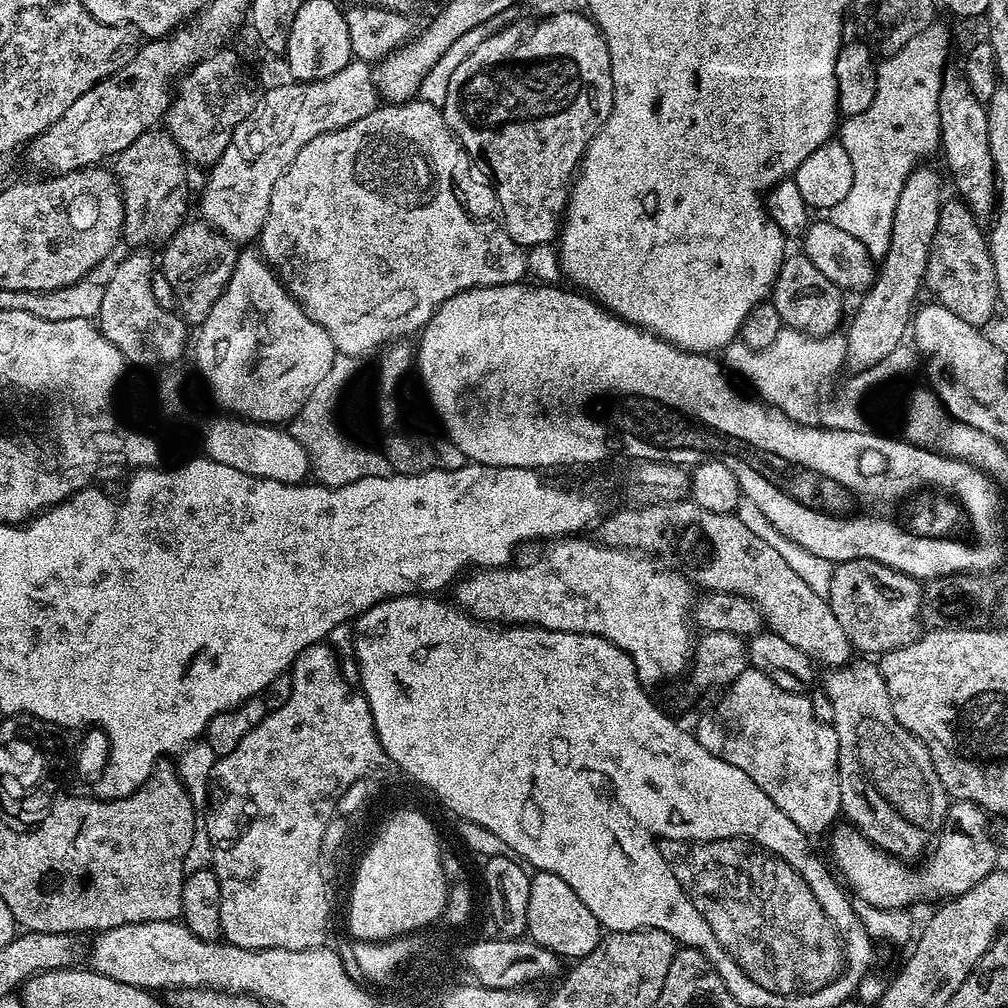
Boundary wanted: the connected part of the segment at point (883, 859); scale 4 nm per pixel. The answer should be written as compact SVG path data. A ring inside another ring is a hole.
M955 801L944 818L942 831L930 855L923 861L925 864L921 868L912 868L916 866L876 848L857 828L844 822L833 827L830 832L831 863L834 868L836 863L835 871L842 877L843 883L853 893L856 891L855 895L859 899L872 906L908 910L912 908L911 904L916 904L919 900L940 902L945 898L955 898L978 886L978 882L982 882L986 874L997 871L998 844L993 837L992 840L988 837L988 820L990 821L989 813L974 802Z

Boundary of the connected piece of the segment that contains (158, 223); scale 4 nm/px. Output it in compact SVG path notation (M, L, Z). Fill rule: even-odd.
M153 130L134 138L130 146L114 157L114 171L124 196L123 243L136 250L153 240L157 246L165 242L186 222L188 212L188 168L184 151L167 131Z

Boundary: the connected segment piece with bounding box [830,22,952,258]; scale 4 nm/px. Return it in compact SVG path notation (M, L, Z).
M933 22L922 30L922 34L910 38L902 50L892 56L885 56L876 66L876 93L866 110L847 117L839 125L838 141L850 154L854 166L853 185L841 201L833 203L830 219L838 230L854 234L862 246L868 248L869 257L882 258L890 246L890 234L894 226L894 210L902 194L902 186L909 174L940 146L940 119L938 118L938 98L942 90L944 69L949 67L948 51L952 48L952 32L941 22Z

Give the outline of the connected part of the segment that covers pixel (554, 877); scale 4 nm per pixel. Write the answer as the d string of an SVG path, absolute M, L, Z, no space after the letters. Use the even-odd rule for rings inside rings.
M537 871L532 876L530 900L528 902L527 939L533 944L548 948L558 957L568 962L590 955L599 946L602 929L598 918L590 914L590 910L582 903L582 898L558 878L558 874ZM568 959L568 960L567 960Z

